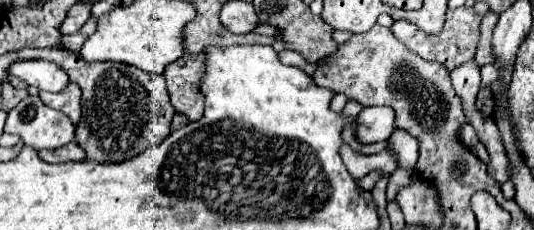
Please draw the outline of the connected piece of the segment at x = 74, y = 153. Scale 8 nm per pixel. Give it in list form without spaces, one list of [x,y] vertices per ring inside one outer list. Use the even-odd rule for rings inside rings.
[[[69,142],[67,146],[61,146],[57,150],[41,150],[39,158],[45,162],[81,162],[85,160],[85,154],[75,142]]]

